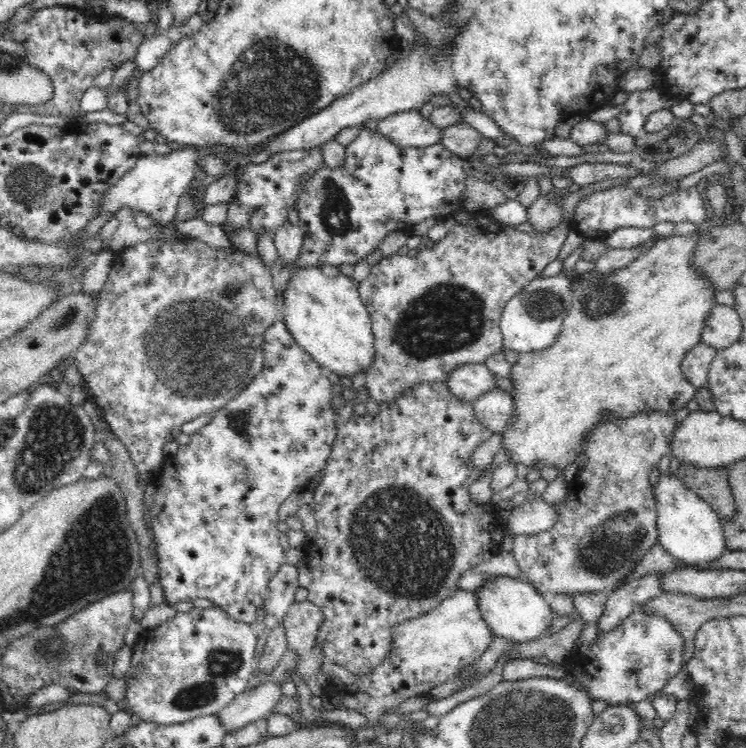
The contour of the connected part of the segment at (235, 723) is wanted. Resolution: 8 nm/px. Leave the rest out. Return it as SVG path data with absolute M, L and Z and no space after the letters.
M266 681L254 688L246 689L226 708L218 712L224 731L230 732L264 718L282 698L282 683Z

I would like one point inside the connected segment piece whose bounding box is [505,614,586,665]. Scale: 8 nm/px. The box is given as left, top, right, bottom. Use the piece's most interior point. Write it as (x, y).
(556, 647)

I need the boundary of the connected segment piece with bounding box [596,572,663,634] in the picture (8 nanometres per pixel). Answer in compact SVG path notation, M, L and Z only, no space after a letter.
M656 572L636 578L612 591L606 601L604 614L596 622L599 634L614 630L635 611L636 604L644 604L644 601L657 597L662 592L661 573Z

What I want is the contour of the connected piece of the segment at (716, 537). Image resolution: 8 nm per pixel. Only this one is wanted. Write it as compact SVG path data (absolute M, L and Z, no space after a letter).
M670 472L662 474L653 490L657 506L657 542L676 560L691 566L716 562L726 550L722 521L716 511Z

